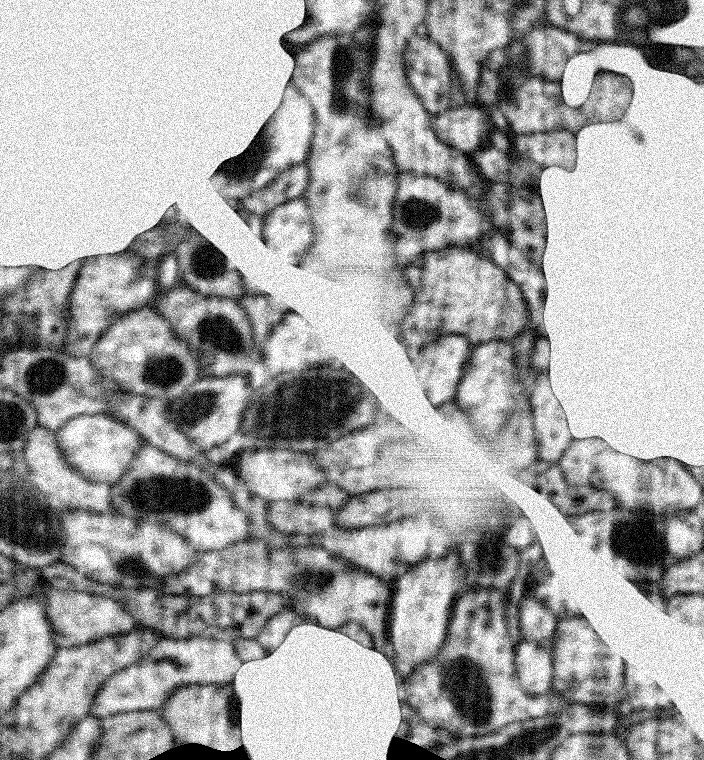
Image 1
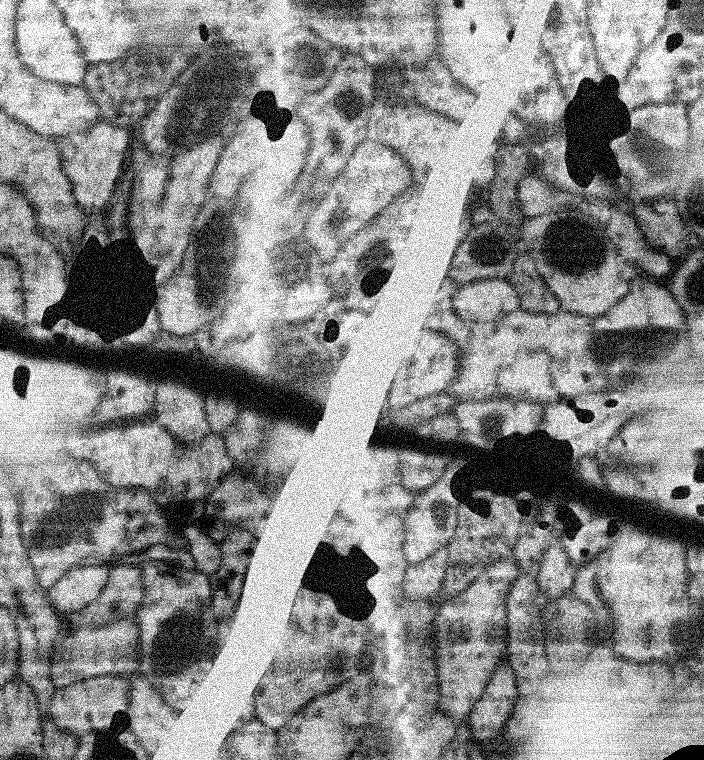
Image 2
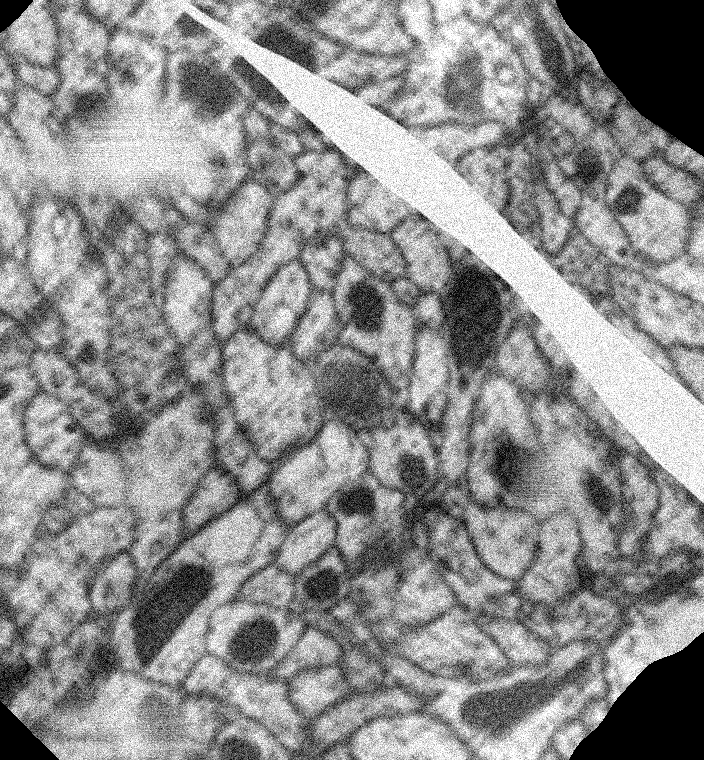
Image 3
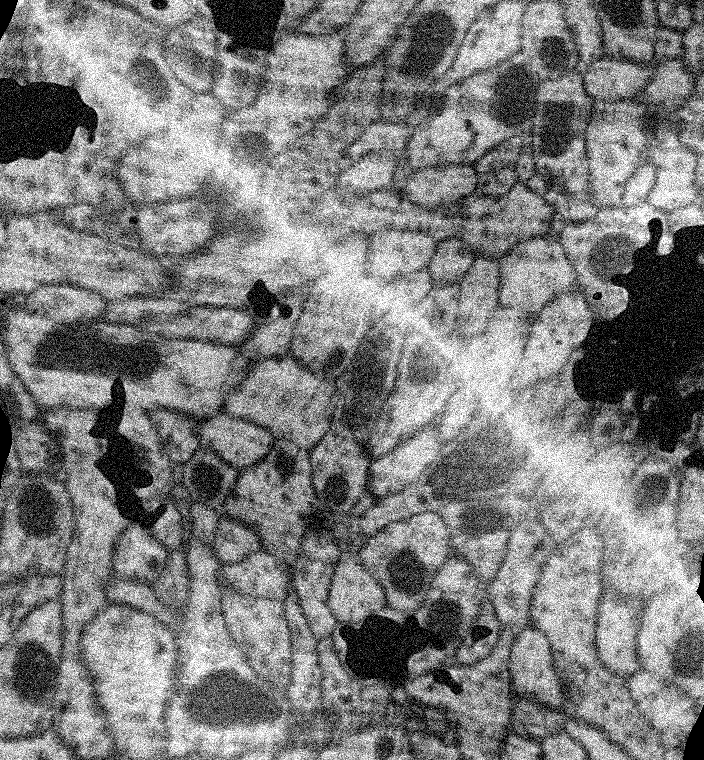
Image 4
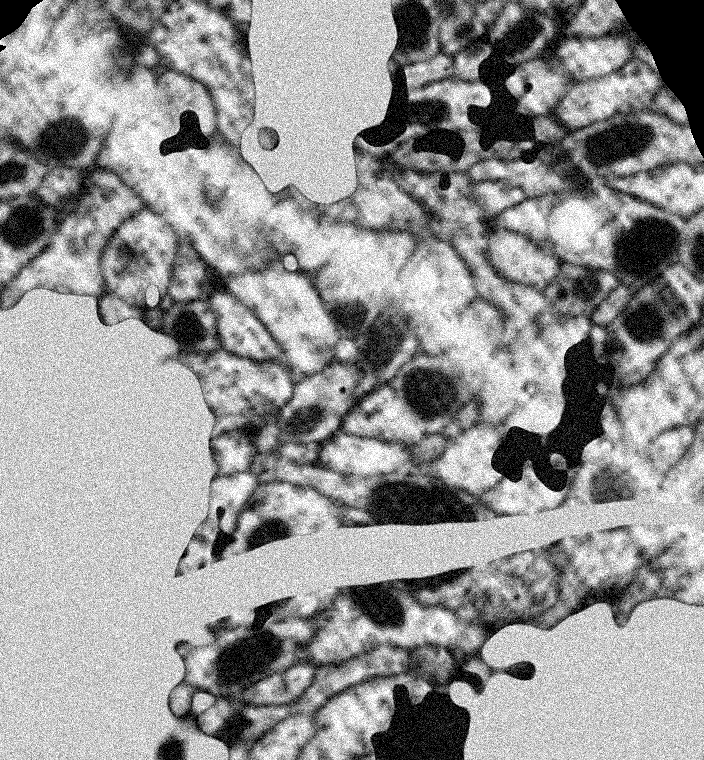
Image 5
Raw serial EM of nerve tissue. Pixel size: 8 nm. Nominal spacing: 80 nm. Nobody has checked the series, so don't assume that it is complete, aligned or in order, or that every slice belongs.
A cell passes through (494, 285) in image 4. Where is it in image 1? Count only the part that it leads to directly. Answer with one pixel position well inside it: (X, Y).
(378, 507)

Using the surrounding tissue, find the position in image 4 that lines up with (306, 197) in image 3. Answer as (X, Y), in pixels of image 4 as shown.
(491, 217)

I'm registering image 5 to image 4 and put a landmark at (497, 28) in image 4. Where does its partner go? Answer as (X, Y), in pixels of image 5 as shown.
(680, 187)

